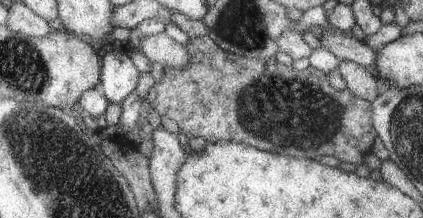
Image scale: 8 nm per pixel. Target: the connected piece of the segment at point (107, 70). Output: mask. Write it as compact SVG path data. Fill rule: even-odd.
M112 50L102 58L101 90L109 102L121 105L139 84L139 70L124 50Z

